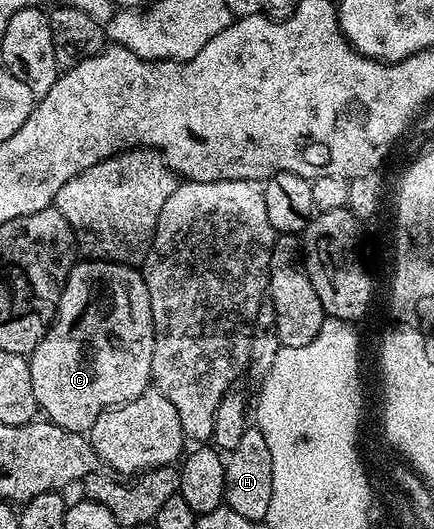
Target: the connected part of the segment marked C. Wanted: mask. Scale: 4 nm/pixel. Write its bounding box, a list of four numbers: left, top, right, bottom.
[29,259,153,425]

